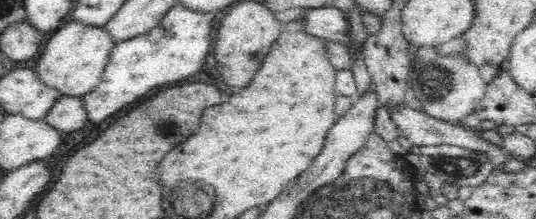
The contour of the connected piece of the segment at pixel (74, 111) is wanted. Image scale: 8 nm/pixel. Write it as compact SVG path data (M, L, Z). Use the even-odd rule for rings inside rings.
M66 96L59 98L44 119L63 134L72 132L72 130L80 130L82 126L78 126L78 124L90 122L82 98Z

